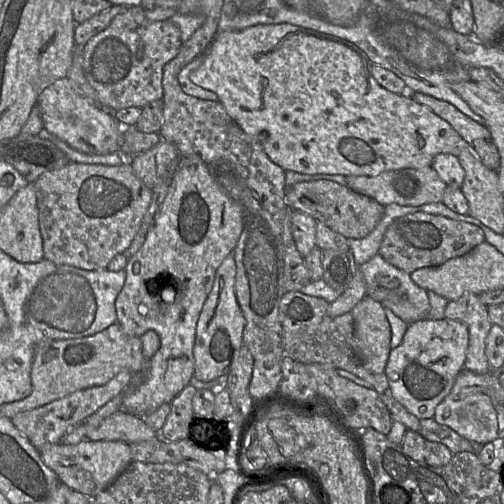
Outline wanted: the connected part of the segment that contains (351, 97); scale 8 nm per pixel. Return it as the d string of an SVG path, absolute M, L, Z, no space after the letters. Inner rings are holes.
M288 23L257 24L242 30L218 32L201 55L203 55L202 63L190 73L190 80L197 86L214 92L233 121L246 134L261 140L269 159L284 170L304 174L376 176L388 170L430 166L433 158L439 153L452 153L458 157L460 149L469 145L446 120L428 106L416 102L409 92L396 94L382 87L372 76L370 71L372 63L365 53L354 44L336 36Z

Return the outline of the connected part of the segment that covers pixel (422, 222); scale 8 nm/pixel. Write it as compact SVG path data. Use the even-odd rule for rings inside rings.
M417 211L400 216L389 225L378 254L410 274L418 268L440 265L451 258L463 256L484 241L484 232L474 224Z

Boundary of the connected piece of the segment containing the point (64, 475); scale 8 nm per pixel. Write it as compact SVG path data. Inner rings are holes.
M82 440L78 444L46 444L36 449L47 467L55 472L59 480L67 488L81 492L91 500L100 492L105 490L133 461L131 457L130 444L121 441L108 440Z

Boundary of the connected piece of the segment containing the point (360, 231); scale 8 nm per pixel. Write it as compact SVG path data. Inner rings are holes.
M317 179L300 181L288 187L285 193L286 204L325 223L346 238L363 238L378 224L384 214L384 205L370 196L352 190L336 181Z

